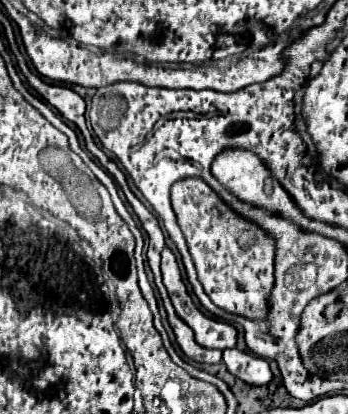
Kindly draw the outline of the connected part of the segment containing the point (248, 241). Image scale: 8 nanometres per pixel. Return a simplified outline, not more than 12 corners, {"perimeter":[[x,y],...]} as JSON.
{"perimeter":[[199,177],[171,201],[211,301],[265,317],[273,239]]}

